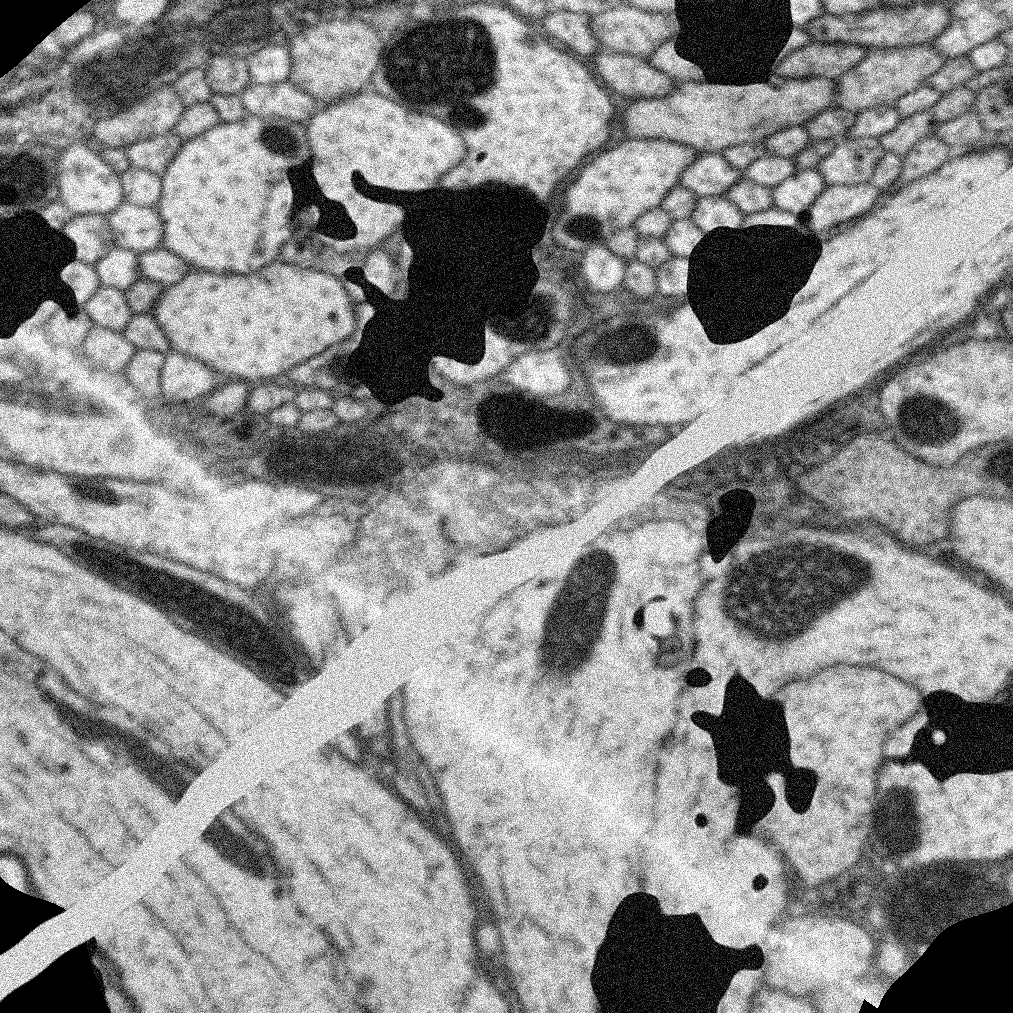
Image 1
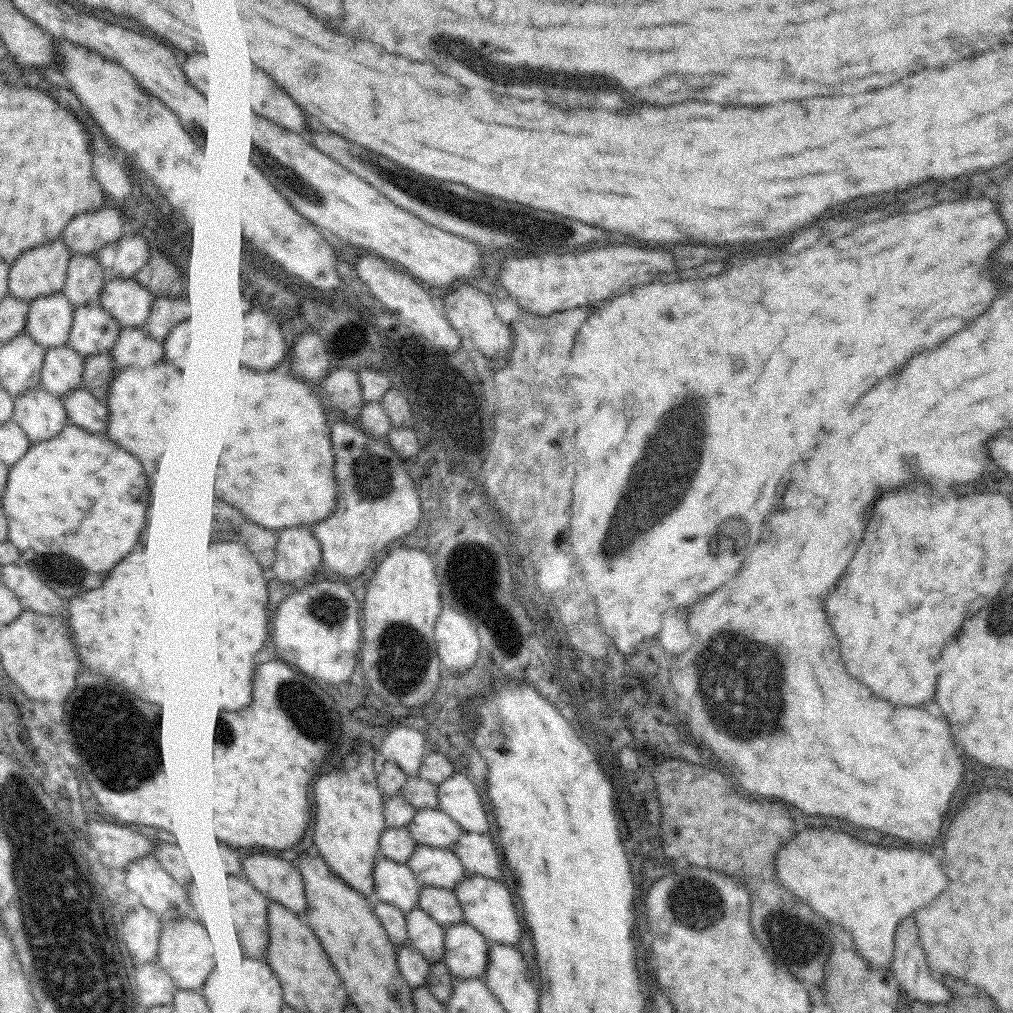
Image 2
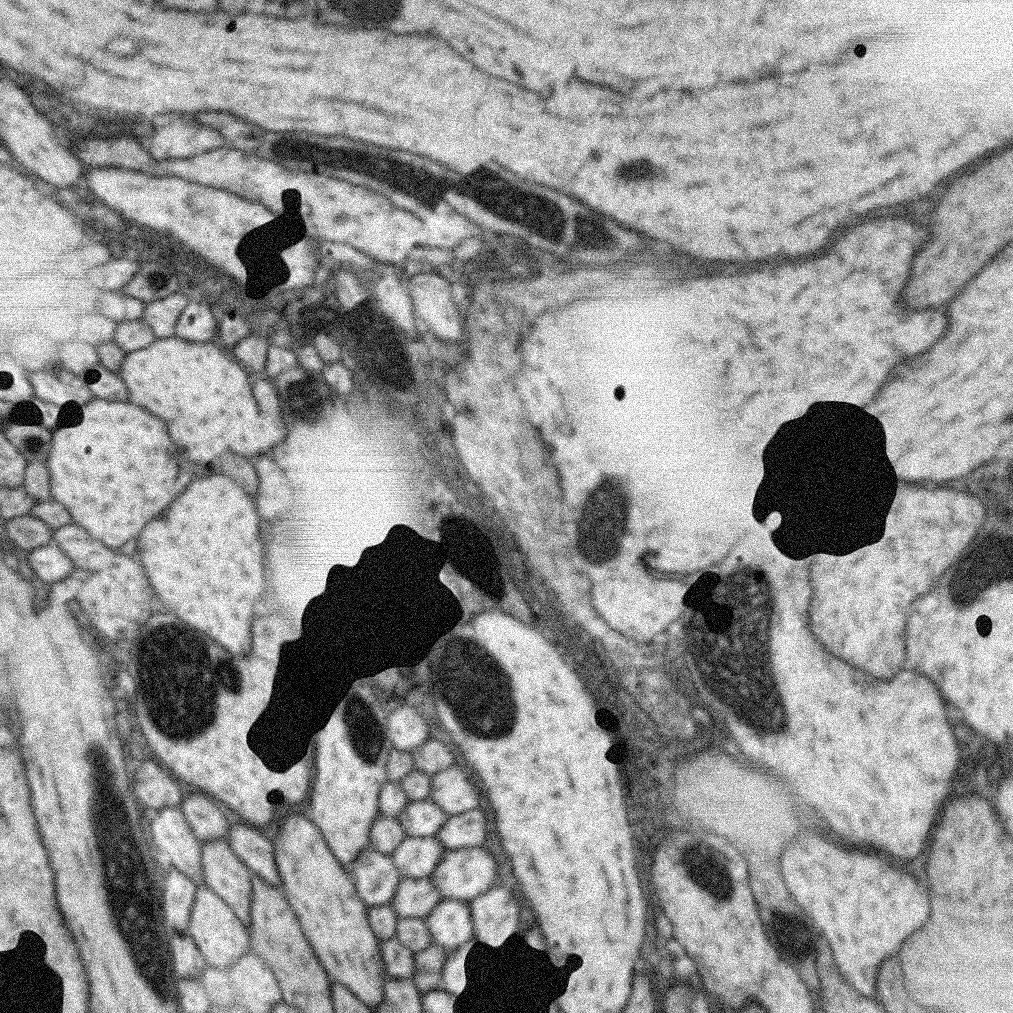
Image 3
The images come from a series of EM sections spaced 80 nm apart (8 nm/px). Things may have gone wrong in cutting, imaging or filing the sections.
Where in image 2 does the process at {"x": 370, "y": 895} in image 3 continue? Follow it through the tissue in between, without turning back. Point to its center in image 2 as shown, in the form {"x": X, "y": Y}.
{"x": 395, "y": 884}

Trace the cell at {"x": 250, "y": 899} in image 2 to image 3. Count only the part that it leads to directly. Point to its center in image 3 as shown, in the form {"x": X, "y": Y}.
{"x": 222, "y": 871}

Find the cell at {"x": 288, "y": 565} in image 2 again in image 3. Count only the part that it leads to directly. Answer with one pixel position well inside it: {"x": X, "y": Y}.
{"x": 275, "y": 489}

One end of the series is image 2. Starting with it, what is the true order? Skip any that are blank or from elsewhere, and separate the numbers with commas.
2, 1, 3

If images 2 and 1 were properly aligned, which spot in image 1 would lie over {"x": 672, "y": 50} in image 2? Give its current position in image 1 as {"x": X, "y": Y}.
{"x": 250, "y": 923}

